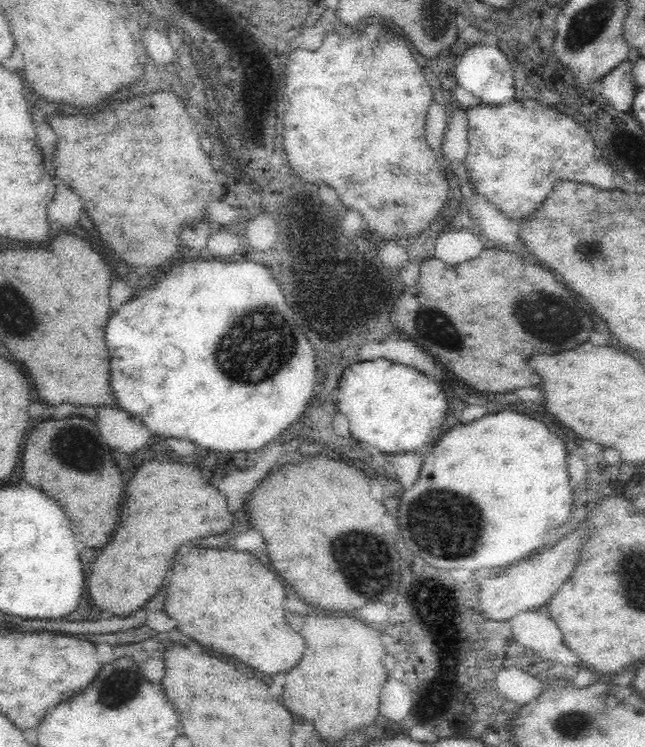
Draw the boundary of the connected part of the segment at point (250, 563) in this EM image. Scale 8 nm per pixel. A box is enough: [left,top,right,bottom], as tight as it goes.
[166,548,304,676]

